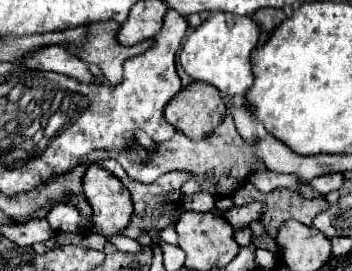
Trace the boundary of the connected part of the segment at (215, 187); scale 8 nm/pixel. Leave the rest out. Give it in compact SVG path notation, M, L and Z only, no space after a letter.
M220 125L208 139L204 141L188 141L182 133L176 133L168 143L160 143L160 145L154 145L154 155L150 157L150 165L148 167L140 167L138 161L132 161L132 153L130 155L120 155L118 157L118 163L126 169L126 173L136 179L136 181L144 181L144 183L150 183L150 181L156 181L156 177L160 173L168 173L168 171L174 171L174 169L188 169L192 173L196 173L196 179L188 181L182 191L184 195L194 195L198 191L208 191L210 195L218 195L220 193L220 183L222 179L230 179L230 195L224 195L224 197L232 197L232 193L236 193L244 181L248 179L248 167L244 171L244 165L258 165L258 171L262 167L262 163L256 159L256 153L246 145L242 143L242 139L238 139L238 133L236 129L232 131L224 131L224 125Z

